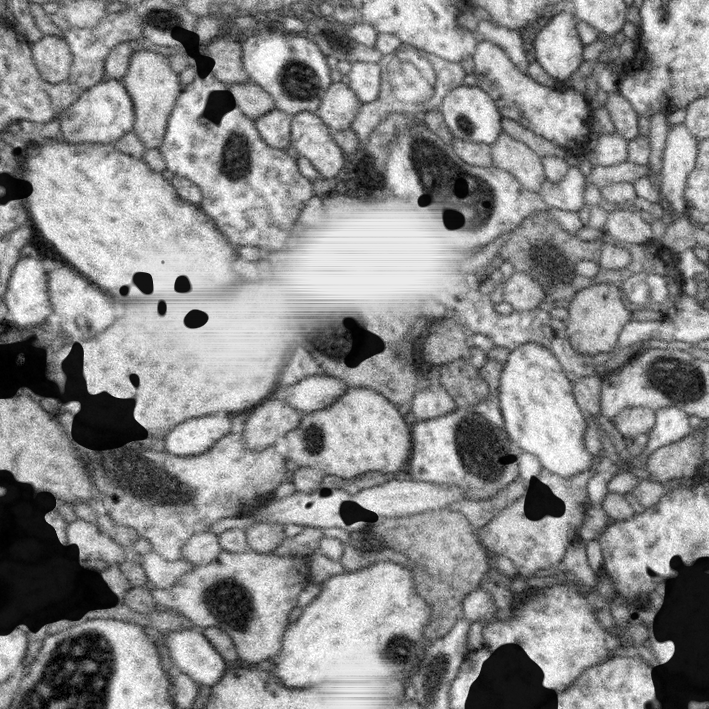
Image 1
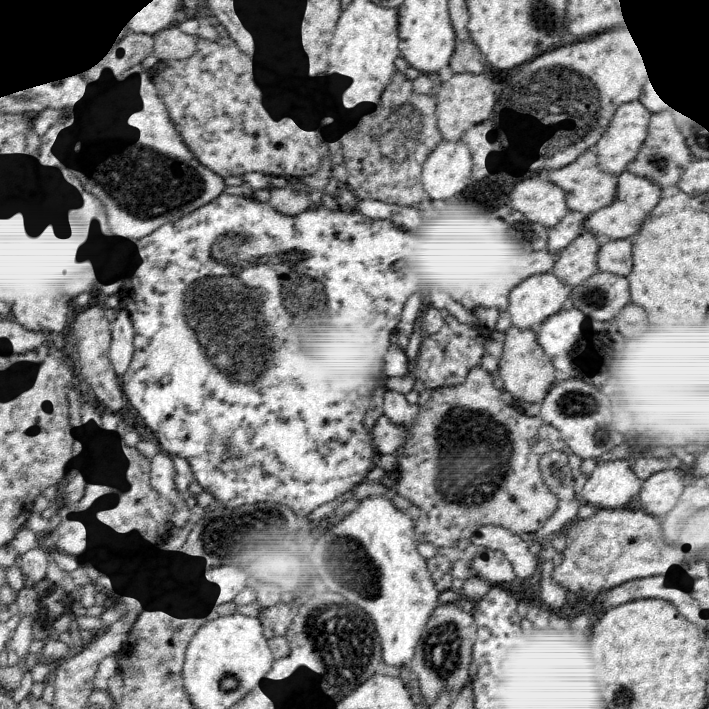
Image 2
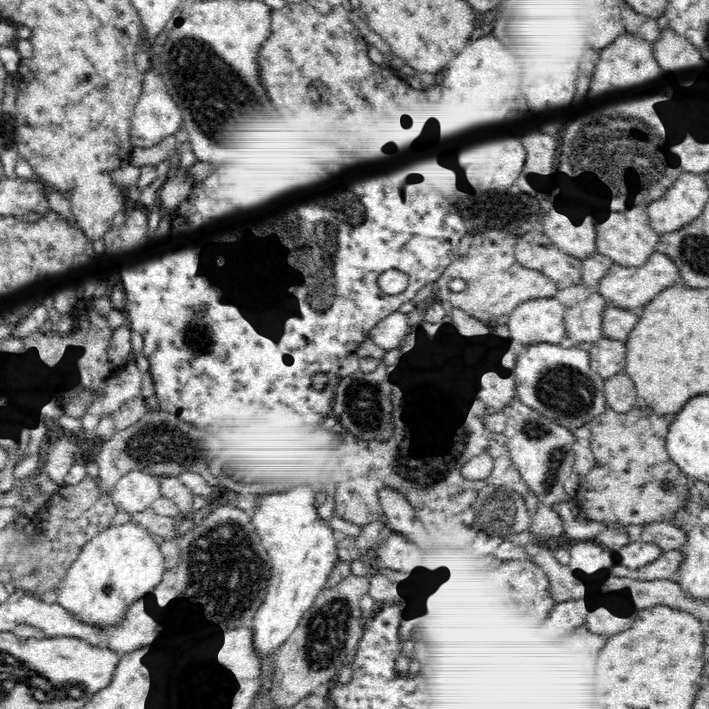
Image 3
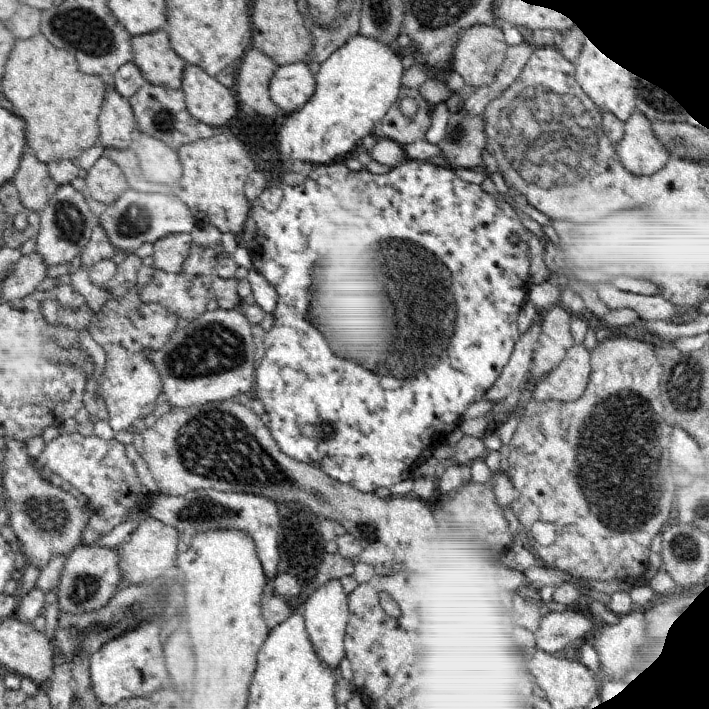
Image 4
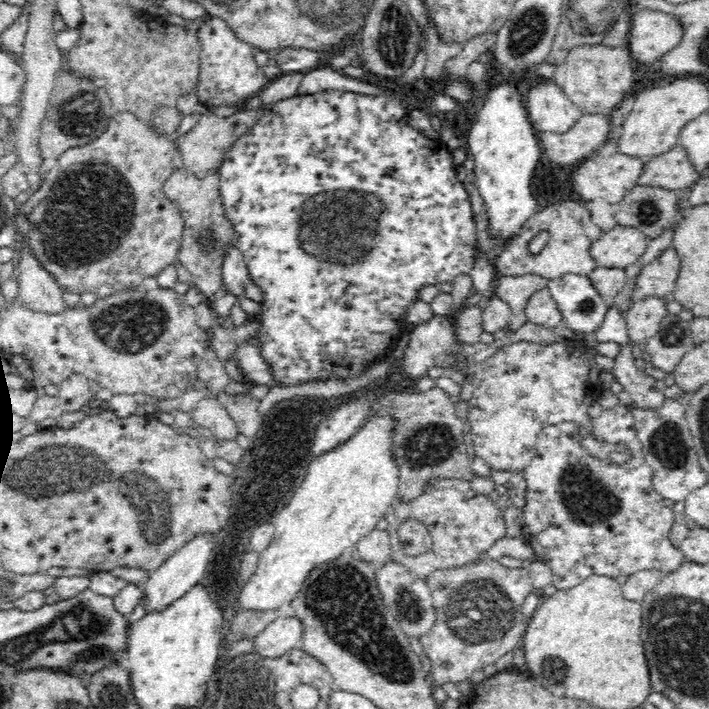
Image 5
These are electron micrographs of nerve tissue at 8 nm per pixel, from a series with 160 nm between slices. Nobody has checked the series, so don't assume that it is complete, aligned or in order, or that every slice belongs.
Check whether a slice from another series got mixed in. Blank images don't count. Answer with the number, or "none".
1

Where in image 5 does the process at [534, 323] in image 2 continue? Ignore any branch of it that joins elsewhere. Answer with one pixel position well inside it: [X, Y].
[620, 247]

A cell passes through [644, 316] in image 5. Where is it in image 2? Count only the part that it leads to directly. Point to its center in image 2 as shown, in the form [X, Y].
[576, 264]

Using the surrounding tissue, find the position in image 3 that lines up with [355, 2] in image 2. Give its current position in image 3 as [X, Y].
[500, 24]

